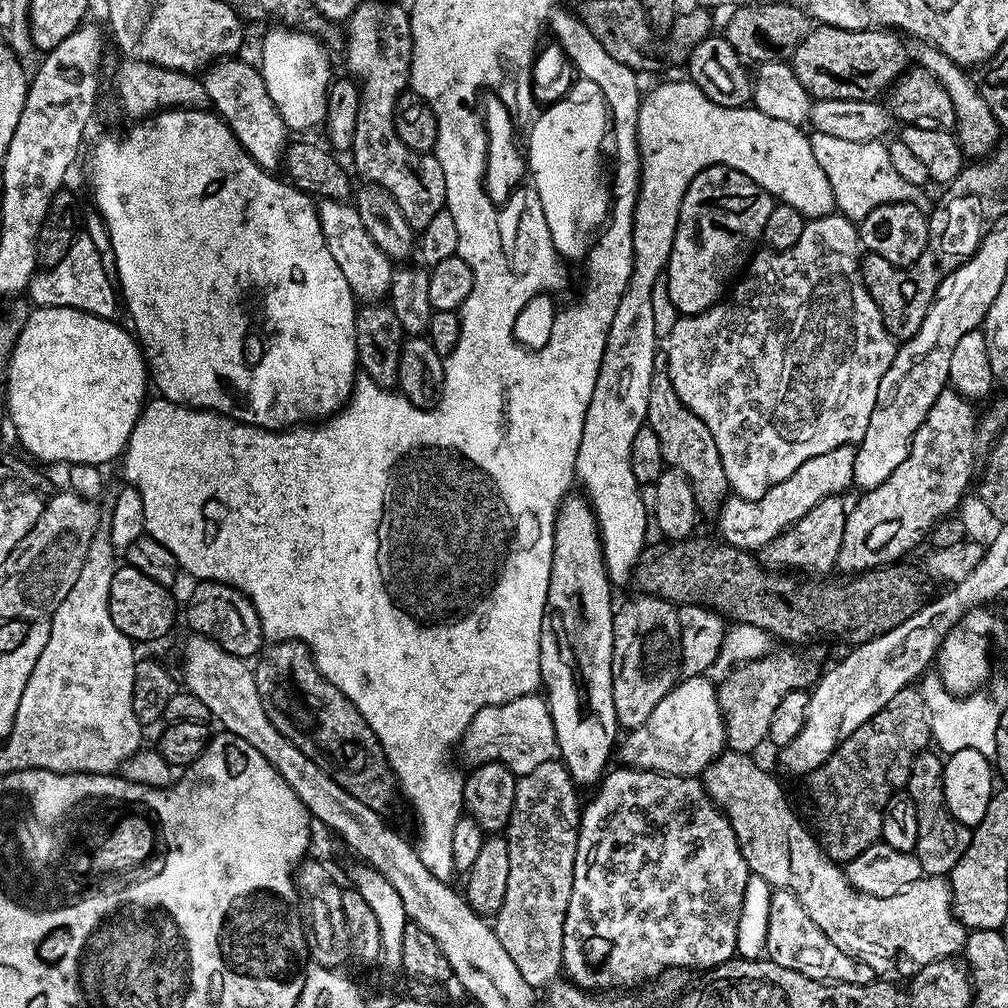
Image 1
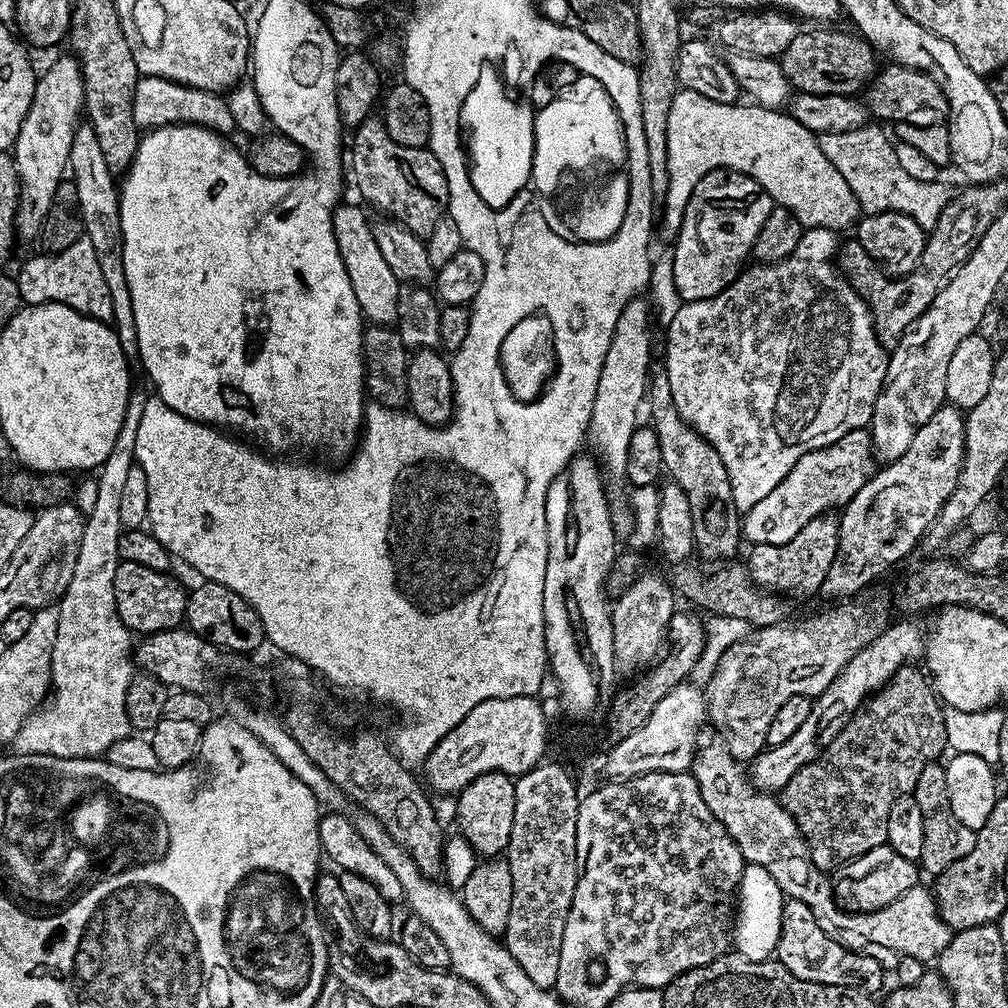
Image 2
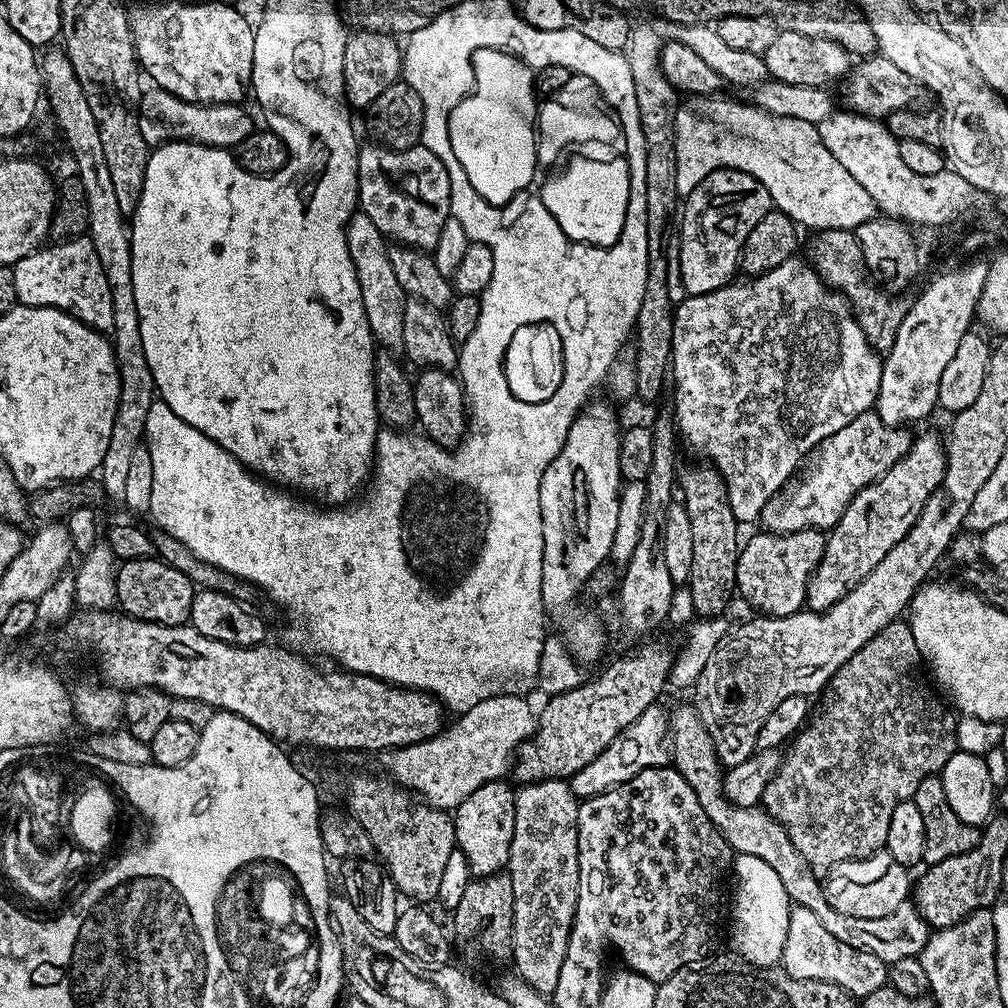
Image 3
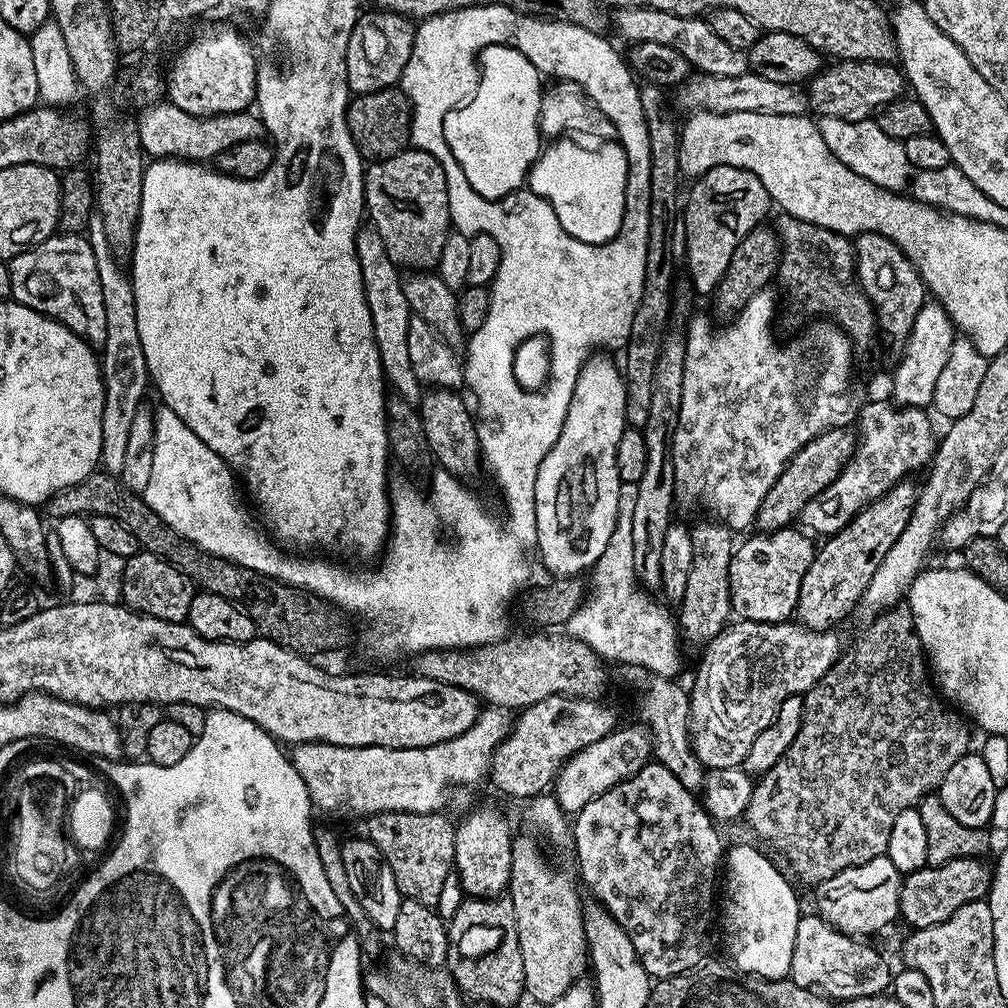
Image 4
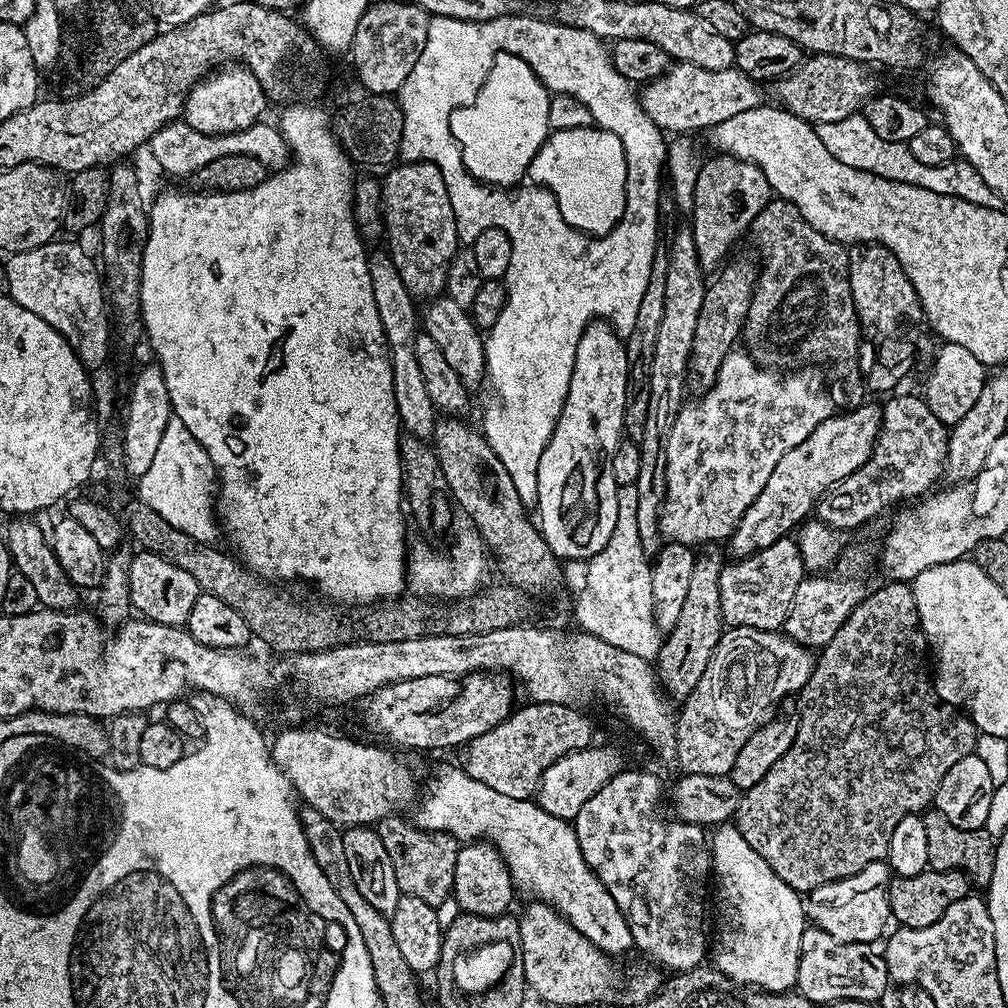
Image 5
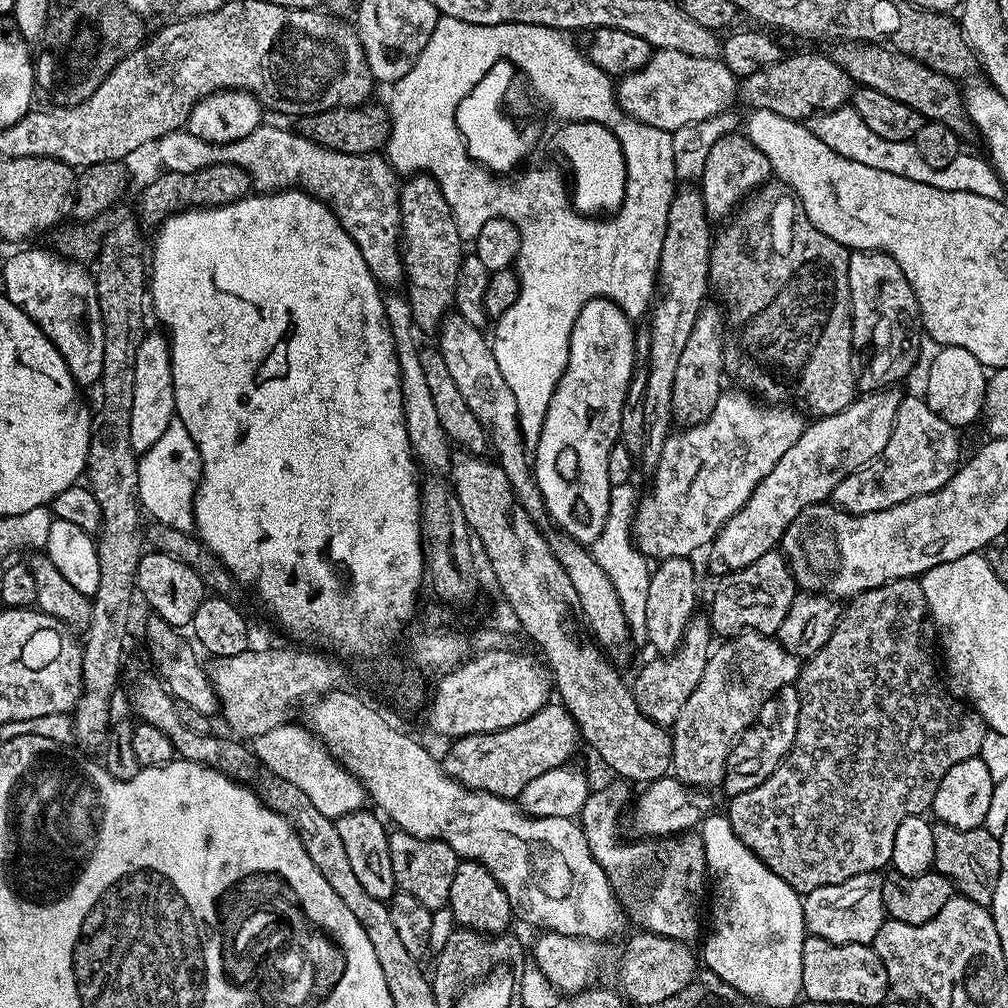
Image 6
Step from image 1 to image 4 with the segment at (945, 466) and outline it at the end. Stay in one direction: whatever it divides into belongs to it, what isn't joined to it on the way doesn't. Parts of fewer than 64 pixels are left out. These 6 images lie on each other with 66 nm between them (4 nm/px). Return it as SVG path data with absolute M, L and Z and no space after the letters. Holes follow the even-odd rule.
M912 482L895 484L890 491L882 494L882 498L867 504L846 527L827 537L824 545L821 543L817 547L812 565L802 578L802 590L798 590L794 616L800 627L827 632L835 629L839 620L857 611L870 578L874 578L874 570L878 570L890 546L898 542L898 534L902 534L902 530L906 530L906 522L910 522L918 488L908 483Z

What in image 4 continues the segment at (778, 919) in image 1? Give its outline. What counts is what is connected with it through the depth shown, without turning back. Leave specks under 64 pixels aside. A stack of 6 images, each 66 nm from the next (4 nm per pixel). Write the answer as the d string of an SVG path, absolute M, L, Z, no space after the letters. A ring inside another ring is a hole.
M808 914L801 915L800 921L798 922L798 934L794 934L794 958L792 959L792 971L790 973L792 983L802 986L803 988L811 988L836 1002L853 1000L854 998L862 998L863 996L878 996L887 993L889 991L894 972L893 969L888 969L887 962L884 961L870 945L868 945L871 943L861 942L859 939L848 936L845 932L840 932L837 928L831 928L818 914L811 915L812 916L808 916Z

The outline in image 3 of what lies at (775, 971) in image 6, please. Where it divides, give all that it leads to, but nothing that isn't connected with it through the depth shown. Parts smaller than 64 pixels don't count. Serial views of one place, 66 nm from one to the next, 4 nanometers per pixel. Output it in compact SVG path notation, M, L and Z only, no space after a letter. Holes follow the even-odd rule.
M739 854L733 859L731 875L736 875L736 897L732 900L732 944L743 963L754 968L771 968L784 959L786 932L794 907L782 886L782 878L762 858Z

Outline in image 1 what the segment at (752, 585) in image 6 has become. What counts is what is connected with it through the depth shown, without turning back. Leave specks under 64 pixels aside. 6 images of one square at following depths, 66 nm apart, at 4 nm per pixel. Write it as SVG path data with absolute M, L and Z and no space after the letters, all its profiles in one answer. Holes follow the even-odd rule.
M828 496L822 502L818 502L814 510L810 510L787 532L781 532L777 540L771 540L762 550L763 555L768 555L767 563L780 570L813 568L816 572L833 571L836 568L838 550L842 546L842 534L849 514L849 509L846 504L844 508L842 501L840 496Z

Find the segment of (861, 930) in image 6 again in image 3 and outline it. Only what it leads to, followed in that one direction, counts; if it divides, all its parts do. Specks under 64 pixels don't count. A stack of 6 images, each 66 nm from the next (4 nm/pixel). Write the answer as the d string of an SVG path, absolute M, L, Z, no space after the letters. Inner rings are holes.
M887 850L875 852L873 856L867 856L861 860L847 860L838 866L834 866L831 872L827 873L826 879L823 881L826 902L830 902L830 906L834 910L838 910L838 914L846 914L850 918L886 918L886 914L894 914L894 910L898 910L898 906L902 906L909 899L910 880L908 884L908 872L909 869L905 867L905 865L894 862L894 858L889 854L889 852L887 852Z

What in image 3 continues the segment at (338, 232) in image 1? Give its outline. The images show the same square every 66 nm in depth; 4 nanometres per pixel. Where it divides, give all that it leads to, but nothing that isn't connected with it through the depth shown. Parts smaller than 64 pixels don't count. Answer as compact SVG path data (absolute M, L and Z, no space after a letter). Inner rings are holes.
M358 210L348 223L346 246L354 262L358 286L362 290L362 306L366 306L366 322L370 322L373 338L381 349L403 349L402 321L409 297L404 295L402 285L394 275L394 266L390 266L389 241L382 230L378 230L378 226L374 226L374 222L370 222L370 218L366 218L366 214Z

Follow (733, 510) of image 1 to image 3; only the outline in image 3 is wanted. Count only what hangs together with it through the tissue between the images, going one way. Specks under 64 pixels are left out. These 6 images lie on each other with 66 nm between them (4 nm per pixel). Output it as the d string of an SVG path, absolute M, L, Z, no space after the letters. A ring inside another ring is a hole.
M874 410L858 414L846 426L842 426L842 430L821 442L811 457L812 465L803 469L804 477L800 481L797 479L783 494L768 501L759 523L767 531L778 533L807 528L831 530L838 518L846 514L846 506L850 506L858 493L882 478L890 466L897 464L911 450L914 436L908 432L911 431L907 427L892 428L882 422Z

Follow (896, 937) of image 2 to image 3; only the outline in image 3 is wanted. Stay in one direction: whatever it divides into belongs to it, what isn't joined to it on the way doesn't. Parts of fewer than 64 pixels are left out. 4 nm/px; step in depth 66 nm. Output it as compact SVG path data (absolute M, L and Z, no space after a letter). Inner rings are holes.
M691 703L678 705L668 716L668 727L670 756L676 771L682 774L682 778L686 778L686 782L690 782L690 790L694 790L702 810L706 810L706 818L714 822L733 853L754 854L754 858L762 858L762 862L768 863L774 874L782 878L782 886L786 886L786 894L793 905L818 914L818 922L822 922L822 926L826 926L826 930L830 930L830 934L834 934L838 942L846 942L858 950L874 954L889 966L898 962L898 958L919 956L926 946L930 929L915 903L905 902L898 906L898 910L894 910L894 914L886 914L886 918L850 918L846 914L838 914L838 910L834 910L830 902L826 902L821 877L808 867L782 825L765 812L763 807L737 808L728 800L724 789L725 769L716 757L714 742L706 726L700 721L695 707Z

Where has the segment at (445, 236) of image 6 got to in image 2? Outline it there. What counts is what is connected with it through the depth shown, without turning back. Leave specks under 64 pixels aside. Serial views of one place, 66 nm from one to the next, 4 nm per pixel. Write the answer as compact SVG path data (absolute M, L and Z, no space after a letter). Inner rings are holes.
M369 118L351 133L350 136L350 172L356 175L356 184L360 192L376 208L381 208L381 213L387 214L391 219L406 226L418 237L427 238L438 226L438 218L442 218L448 211L448 183L444 167L438 162L438 158L427 147L407 148L394 138L386 130L383 119Z

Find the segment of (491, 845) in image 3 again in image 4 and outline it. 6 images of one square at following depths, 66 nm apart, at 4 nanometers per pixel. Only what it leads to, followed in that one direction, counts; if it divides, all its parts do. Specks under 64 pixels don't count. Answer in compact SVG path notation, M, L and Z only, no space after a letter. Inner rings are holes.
M480 808L456 824L454 871L460 876L465 897L487 900L507 893L512 877L513 839L507 818L496 808Z

